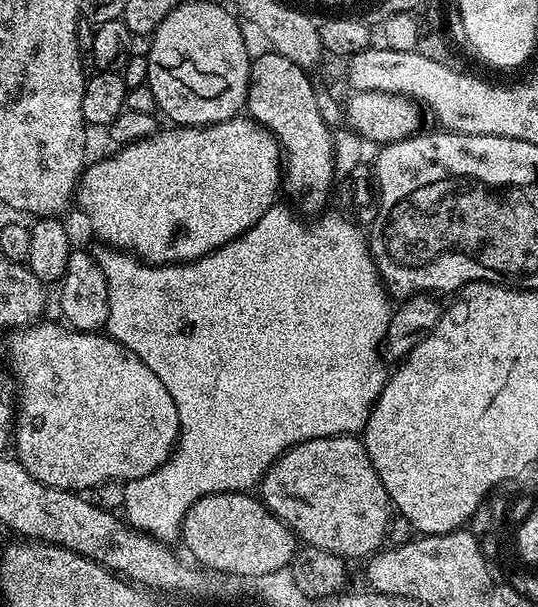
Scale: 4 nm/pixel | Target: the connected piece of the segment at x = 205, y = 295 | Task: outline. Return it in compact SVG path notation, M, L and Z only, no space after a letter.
M283 204L272 206L266 212L266 216L262 216L262 220L258 220L258 224L254 224L254 228L242 232L242 236L230 240L230 244L226 244L222 248L218 248L214 252L210 252L206 256L202 256L193 262L177 262L166 266L154 266L150 262L141 262L140 259L131 252L125 252L115 248L100 248L104 250L97 249L95 251L96 263L98 264L98 268L102 268L102 276L106 276L106 288L110 292L110 316L108 317L106 333L108 337L112 338L114 341L121 342L126 348L130 348L130 352L134 352L138 356L138 360L142 360L142 364L146 364L146 368L150 368L150 372L154 372L154 376L158 376L158 380L162 380L162 384L166 384L166 392L170 392L170 397L174 399L174 408L176 409L178 424L180 425L180 436L176 440L176 448L172 451L171 456L168 457L158 469L154 472L150 472L150 476L129 478L124 482L123 517L126 519L129 526L135 527L136 530L142 531L143 534L149 534L151 538L157 538L159 542L172 544L180 538L182 520L186 516L190 504L194 504L194 500L198 500L202 496L210 496L211 494L238 494L259 487L260 479L264 477L265 472L267 472L290 448L294 448L306 440L314 440L315 438L329 438L330 436L338 436L339 434L359 435L368 422L368 417L372 411L372 405L376 403L378 396L382 392L382 388L389 380L389 371L387 369L384 371L386 362L382 357L382 347L384 345L384 337L386 337L386 328L392 319L394 302L388 291L384 289L384 284L380 280L380 274L377 272L376 265L372 259L372 252L368 248L368 238L366 237L365 231L363 234L363 232L360 231L363 229L361 229L351 217L345 216L343 213L340 213L340 215L324 212L319 216L313 217L311 220L305 220L295 209L292 210L287 210Z

